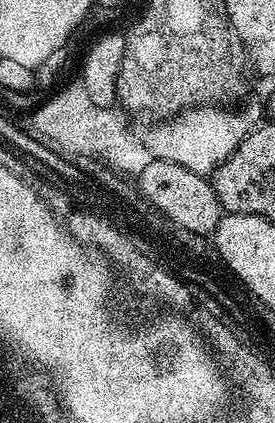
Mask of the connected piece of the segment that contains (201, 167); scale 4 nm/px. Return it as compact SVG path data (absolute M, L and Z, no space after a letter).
M196 107L178 115L172 119L162 119L154 123L155 126L149 132L149 148L152 155L158 160L175 162L179 166L187 166L187 170L200 172L202 174L212 174L217 171L218 166L233 154L243 142L243 138L248 136L255 127L253 116L249 112L225 112L224 107Z

